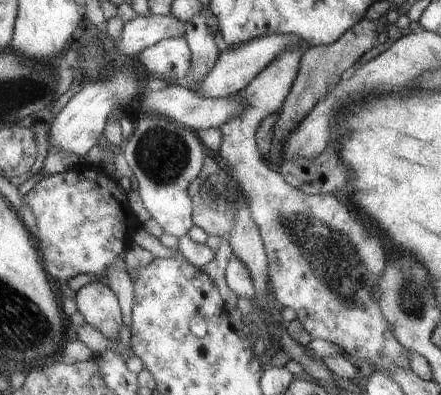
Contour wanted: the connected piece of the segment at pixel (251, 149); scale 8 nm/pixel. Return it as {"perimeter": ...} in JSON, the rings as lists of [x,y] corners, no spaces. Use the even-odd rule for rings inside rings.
{"perimeter":[[[303,42],[293,45],[279,55],[275,55],[266,69],[263,69],[253,82],[237,93],[239,97],[247,97],[247,111],[235,117],[225,125],[221,125],[223,141],[218,153],[221,159],[227,161],[227,169],[233,181],[239,183],[243,191],[245,203],[251,211],[251,217],[255,225],[259,227],[259,233],[264,242],[268,256],[268,275],[277,301],[282,308],[290,307],[297,312],[297,318],[301,325],[311,334],[311,338],[320,338],[335,343],[341,351],[351,355],[354,363],[379,365],[385,369],[401,367],[410,369],[410,351],[398,341],[394,334],[394,327],[387,321],[379,305],[379,277],[382,277],[383,269],[386,269],[387,257],[383,243],[377,235],[369,233],[365,223],[359,217],[357,209],[353,209],[347,203],[339,203],[333,195],[305,194],[302,190],[295,189],[283,178],[279,171],[271,167],[265,159],[261,158],[255,140],[255,134],[261,123],[271,113],[280,112],[283,101],[287,99],[289,91],[295,81],[295,75],[299,71],[299,63],[303,52],[308,46]]]}

